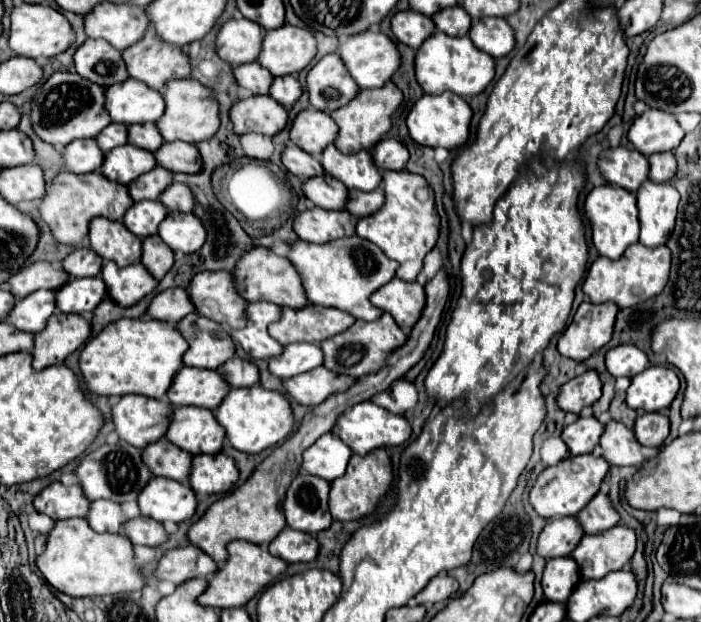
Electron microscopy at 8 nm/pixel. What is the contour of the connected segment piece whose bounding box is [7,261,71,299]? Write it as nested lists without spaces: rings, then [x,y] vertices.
[[[37,261],[37,263],[31,263],[29,267],[21,269],[19,273],[11,275],[7,279],[7,287],[15,299],[23,299],[37,289],[57,291],[69,279],[71,279],[71,275],[67,275],[63,269],[55,269],[47,261]]]

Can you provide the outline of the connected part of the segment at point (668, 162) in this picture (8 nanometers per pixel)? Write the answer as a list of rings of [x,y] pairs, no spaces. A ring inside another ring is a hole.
[[[655,153],[649,157],[649,179],[655,183],[669,183],[677,171],[673,153]]]

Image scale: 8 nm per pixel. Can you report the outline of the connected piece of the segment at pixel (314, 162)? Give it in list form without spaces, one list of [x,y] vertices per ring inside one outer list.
[[[291,143],[285,145],[281,161],[287,167],[287,171],[297,175],[299,179],[309,179],[309,177],[325,173],[323,165],[319,163],[319,159],[315,159],[313,155],[305,153],[303,149],[299,149],[297,145],[291,145]]]

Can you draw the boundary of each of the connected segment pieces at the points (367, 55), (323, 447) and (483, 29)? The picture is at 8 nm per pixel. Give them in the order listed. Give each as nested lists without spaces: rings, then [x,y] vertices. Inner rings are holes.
[[[363,31],[339,41],[337,55],[361,89],[381,87],[399,67],[399,51],[383,33]]]
[[[325,433],[303,453],[301,469],[325,481],[333,481],[345,473],[349,457],[351,449],[337,435]]]
[[[483,17],[483,21],[475,21],[471,25],[469,37],[477,49],[489,53],[493,59],[507,55],[515,47],[513,29],[505,19],[499,17]]]

